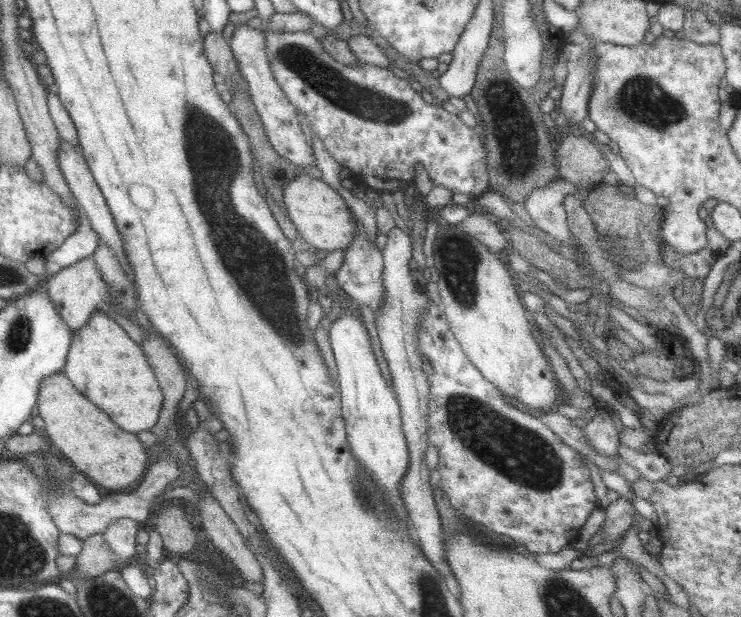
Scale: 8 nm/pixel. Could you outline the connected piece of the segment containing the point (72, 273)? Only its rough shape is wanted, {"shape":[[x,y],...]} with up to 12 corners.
{"shape":[[93,257],[49,278],[72,332],[113,300]]}

